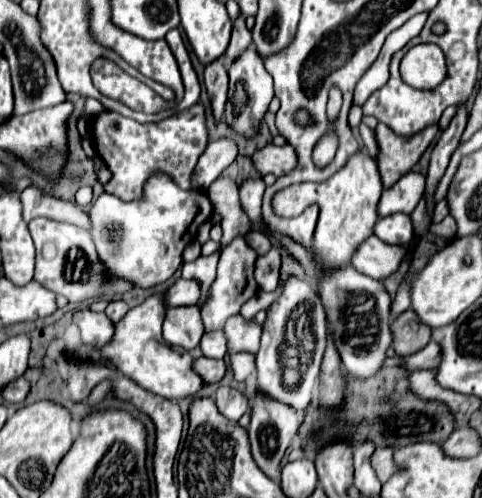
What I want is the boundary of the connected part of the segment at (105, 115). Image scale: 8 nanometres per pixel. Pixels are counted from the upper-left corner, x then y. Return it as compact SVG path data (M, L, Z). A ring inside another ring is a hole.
M195 104L189 110L181 110L167 120L155 124L139 124L117 112L101 112L93 120L93 140L97 152L113 172L113 180L105 186L109 194L119 196L125 202L135 202L143 198L143 186L151 174L167 174L179 188L191 188L191 172L207 146L207 128L203 106ZM103 146L103 154L101 154Z

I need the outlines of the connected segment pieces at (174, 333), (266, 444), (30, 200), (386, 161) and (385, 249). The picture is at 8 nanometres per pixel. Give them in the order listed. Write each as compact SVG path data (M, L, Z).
M175 306L167 310L163 322L163 340L167 344L191 350L199 346L203 334L205 328L197 306Z
M255 390L249 392L251 400L251 426L249 426L249 442L251 442L251 454L259 470L263 470L265 476L269 476L275 482L281 482L281 460L285 456L287 446L291 444L293 436L297 436L301 420L295 410L289 410L289 406L283 406L279 402L271 402L271 398L259 398Z
M25 188L21 192L21 204L23 204L23 220L25 222L31 222L37 216L47 216L53 220L69 222L79 228L91 230L91 220L83 208L77 208L71 202L41 194L37 188Z
M377 124L375 140L379 146L379 154L375 156L377 168L381 174L383 188L391 188L403 174L407 174L431 140L437 134L437 126L429 126L413 136L397 136L385 124Z
M371 236L367 238L367 242L363 242L363 246L359 246L359 254L355 254L353 268L375 280L385 280L399 270L403 258L403 246L391 246L377 236Z

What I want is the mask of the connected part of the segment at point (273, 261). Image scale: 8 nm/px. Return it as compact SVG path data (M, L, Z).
M271 248L269 254L259 256L255 264L255 280L259 282L259 288L265 292L273 292L279 282L279 266L281 258L275 248Z

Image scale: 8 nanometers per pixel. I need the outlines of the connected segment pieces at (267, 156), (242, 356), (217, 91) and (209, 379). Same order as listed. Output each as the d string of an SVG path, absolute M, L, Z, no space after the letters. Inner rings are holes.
M285 144L285 146L265 146L261 150L257 150L253 154L253 162L255 162L255 168L265 176L265 174L275 174L277 178L283 176L283 174L289 174L295 166L297 166L297 154L295 154L295 148L291 144Z
M249 352L231 354L231 368L239 382L247 380L255 372L255 354L249 354Z
M223 58L211 62L209 66L205 66L203 72L203 80L205 80L205 88L207 88L207 96L211 98L211 108L213 108L213 118L221 120L223 116L223 108L227 102L227 70L223 66Z
M197 358L195 360L195 370L201 374L201 378L207 382L207 384L213 384L213 382L221 382L227 368L225 368L225 362L223 360L213 360L213 358Z

